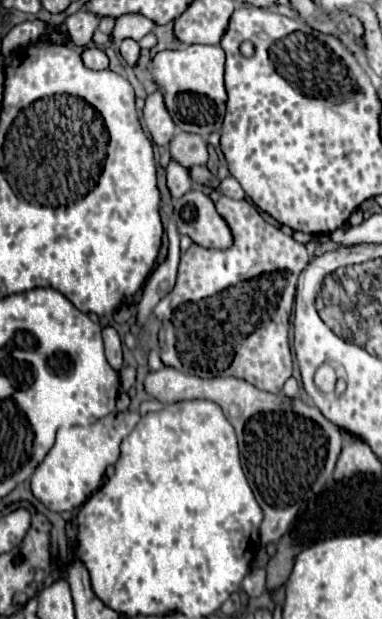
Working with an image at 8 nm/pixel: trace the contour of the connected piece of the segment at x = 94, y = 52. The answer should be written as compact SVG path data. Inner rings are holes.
M84 48L82 60L92 70L104 70L104 68L108 68L108 56L100 48Z

